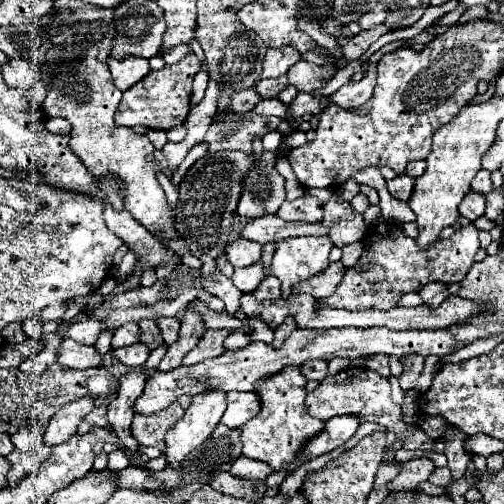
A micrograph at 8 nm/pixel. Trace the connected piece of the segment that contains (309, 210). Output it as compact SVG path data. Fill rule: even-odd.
M299 197L295 201L285 201L277 215L285 221L321 221L323 203L315 197Z

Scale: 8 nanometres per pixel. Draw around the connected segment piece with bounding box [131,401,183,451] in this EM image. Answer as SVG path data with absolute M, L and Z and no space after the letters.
M177 401L153 415L135 413L131 423L131 433L141 445L159 447L159 451L165 451L165 435L181 419L181 415L183 407Z

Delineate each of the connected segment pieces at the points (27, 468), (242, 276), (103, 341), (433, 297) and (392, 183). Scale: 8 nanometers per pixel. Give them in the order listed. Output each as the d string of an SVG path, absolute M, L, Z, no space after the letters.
M27 423L19 427L17 433L11 435L15 445L13 453L7 455L11 463L11 469L7 475L11 487L23 475L31 475L33 471L37 471L37 467L41 467L41 463L51 457L51 447L45 443L43 435L45 435L45 429L37 423Z
M257 261L257 263L249 265L249 267L235 269L231 281L233 281L233 285L235 285L239 291L251 293L251 291L255 291L255 287L259 285L259 281L261 281L265 275L267 275L267 273L265 273L263 261Z
M109 330L102 331L98 337L96 344L94 345L97 351L101 353L101 355L106 354L109 350L111 350L111 339L113 337L113 333Z
M429 281L425 287L421 287L419 295L421 295L421 299L423 299L425 305L437 307L437 305L443 303L443 299L449 295L447 287L449 287L447 283L441 283L441 281Z
M397 175L395 179L389 179L389 181L387 181L387 189L389 189L389 193L391 193L393 197L407 201L409 195L411 195L411 191L413 191L413 183L415 183L413 177Z

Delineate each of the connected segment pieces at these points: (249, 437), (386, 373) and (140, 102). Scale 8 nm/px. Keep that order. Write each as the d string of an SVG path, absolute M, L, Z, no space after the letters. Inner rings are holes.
M285 367L281 375L273 375L273 379L265 379L265 383L257 387L257 393L261 397L261 413L241 427L245 457L263 461L273 471L281 471L283 465L297 463L297 457L303 451L305 443L317 437L325 427L325 423L313 419L305 407L305 395L307 395L305 385L307 379L301 375L299 367Z
M375 355L375 357L367 363L367 367L369 367L371 371L377 371L379 375L383 375L385 379L389 379L389 377L391 377L391 371L389 371L389 359L387 359L387 355Z
M187 55L175 65L165 65L161 71L151 71L145 79L123 93L123 101L115 113L115 123L121 127L143 125L149 129L171 129L181 125L191 109L191 83L201 67L197 55Z

